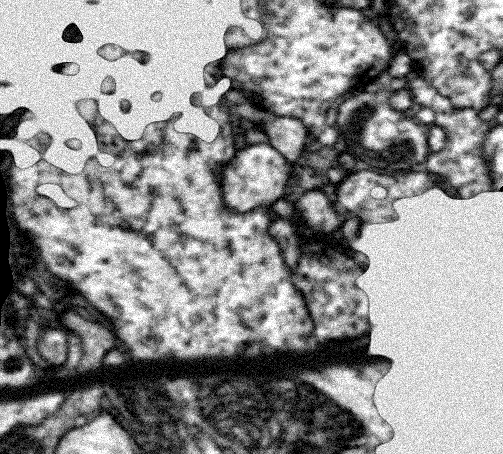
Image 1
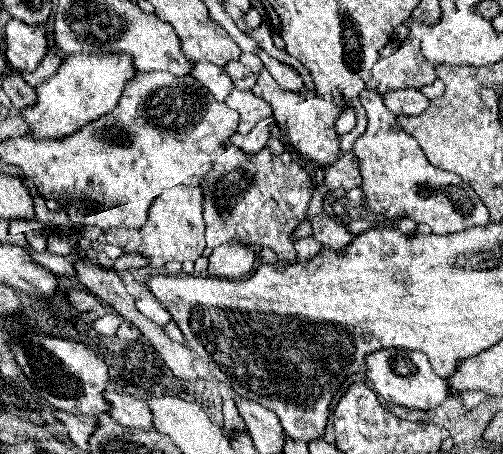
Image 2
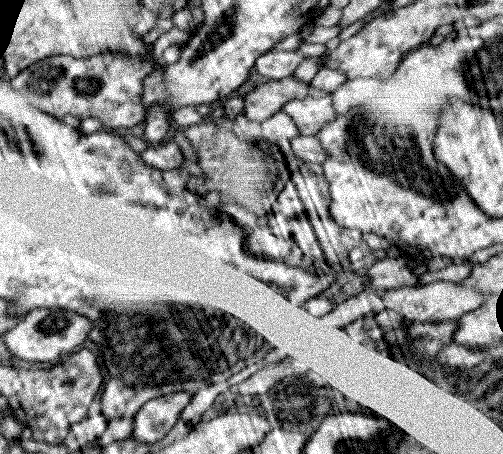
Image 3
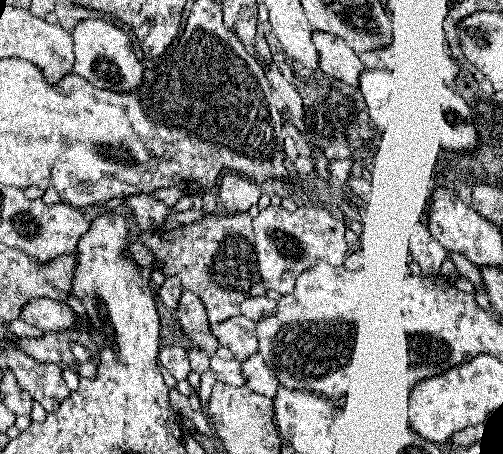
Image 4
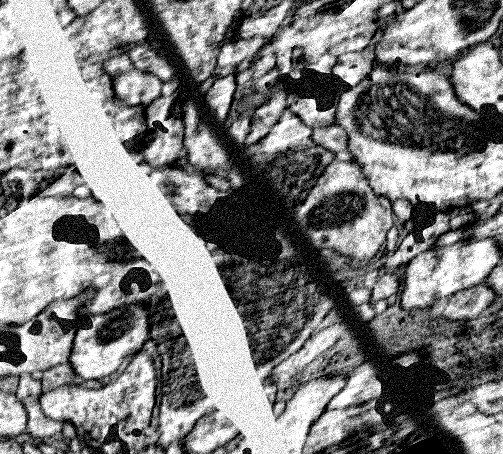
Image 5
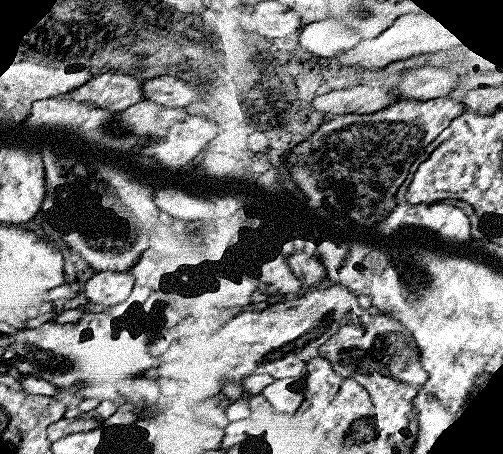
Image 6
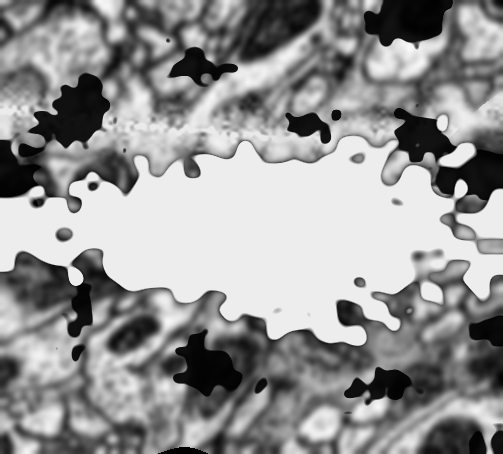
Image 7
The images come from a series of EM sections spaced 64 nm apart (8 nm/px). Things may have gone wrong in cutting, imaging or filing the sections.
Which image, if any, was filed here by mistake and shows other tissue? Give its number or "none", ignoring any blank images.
1

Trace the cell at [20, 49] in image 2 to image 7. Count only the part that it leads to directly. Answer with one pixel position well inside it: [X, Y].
[485, 40]

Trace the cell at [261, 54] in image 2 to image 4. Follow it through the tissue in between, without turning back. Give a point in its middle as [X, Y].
[175, 357]

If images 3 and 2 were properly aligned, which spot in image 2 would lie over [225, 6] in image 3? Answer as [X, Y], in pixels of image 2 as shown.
[356, 34]

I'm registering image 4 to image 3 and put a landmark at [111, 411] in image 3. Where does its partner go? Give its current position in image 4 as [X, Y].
[202, 7]

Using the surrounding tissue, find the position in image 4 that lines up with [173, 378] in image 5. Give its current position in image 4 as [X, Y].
[191, 47]

